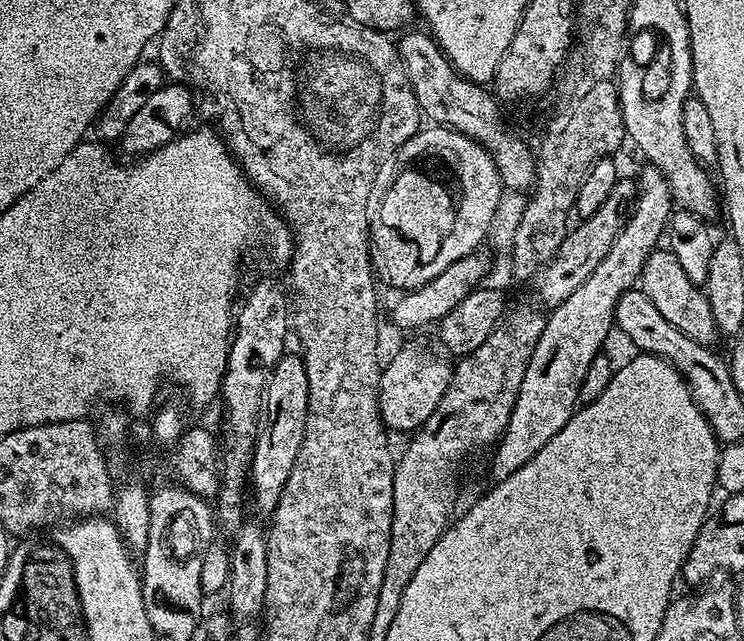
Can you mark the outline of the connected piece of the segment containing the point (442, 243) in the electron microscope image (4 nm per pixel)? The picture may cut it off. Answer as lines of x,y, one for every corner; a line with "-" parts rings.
424,126
420,131
414,133
404,145
398,149
395,154
397,161
401,160
404,164
412,164
409,168
404,168
392,180
392,185
384,192
384,197
375,205
374,211
370,216
370,251
372,254
373,265
378,269
378,276
381,281
389,280
394,287
399,290
411,290
420,288
426,282
430,282
438,274
442,274
442,270
446,270
446,266
450,266
454,262
458,262
458,258
463,256
471,256
477,251
476,248
484,240
484,235
488,232
488,227
492,224
492,219
496,216
496,211
500,208
500,192
502,193
502,185
500,181
499,171
496,169
495,163
492,161
491,154
485,149
483,144
477,140
472,140
464,133
456,132
455,129
443,126

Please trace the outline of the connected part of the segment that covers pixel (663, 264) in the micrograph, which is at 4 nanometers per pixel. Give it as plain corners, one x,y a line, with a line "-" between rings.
657,250
650,254
650,258
646,258
638,288
646,294
646,298
650,298
650,302
654,302
654,307
662,313
666,322
670,322
670,326
682,330
682,334
698,342
698,346
715,349
716,343
722,340
722,333
717,330
714,313
710,310
708,296
698,285
690,282
690,278
686,278
678,258
674,258
670,250

